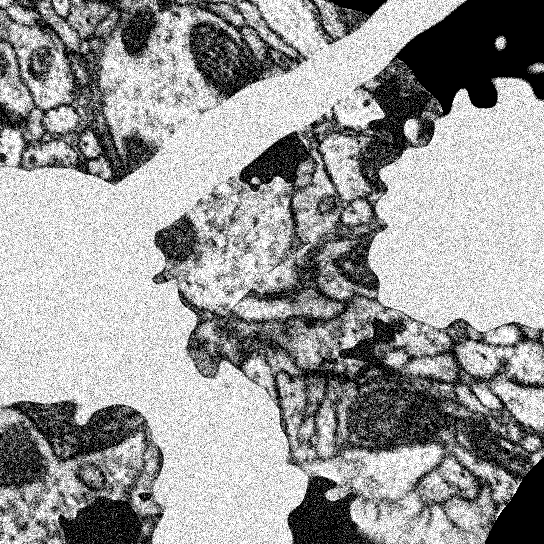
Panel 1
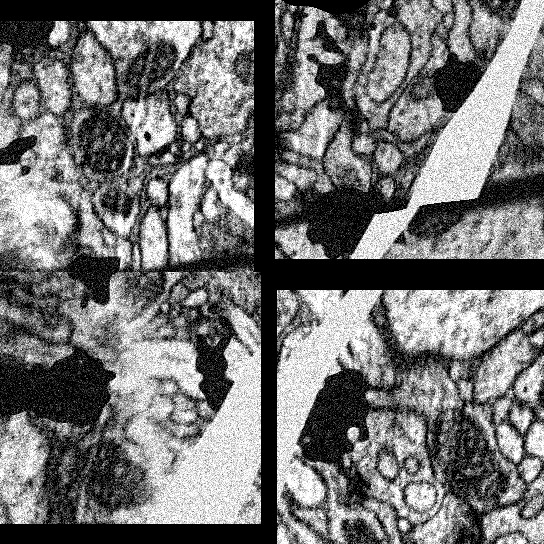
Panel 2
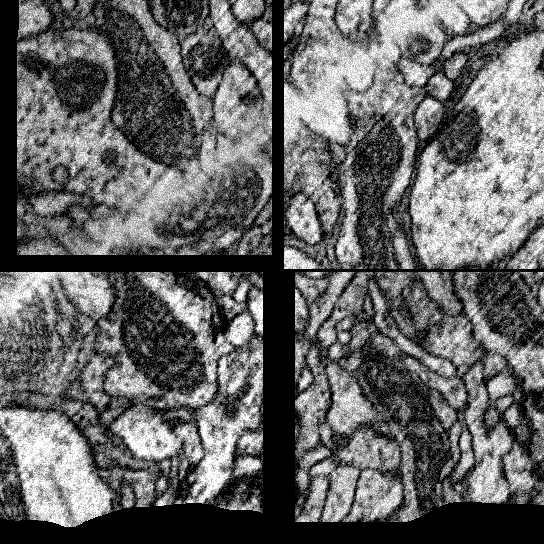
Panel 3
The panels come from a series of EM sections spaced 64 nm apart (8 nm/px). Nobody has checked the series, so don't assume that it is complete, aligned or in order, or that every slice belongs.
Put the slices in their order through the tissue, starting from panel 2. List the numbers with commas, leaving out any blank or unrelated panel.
2, 1, 3

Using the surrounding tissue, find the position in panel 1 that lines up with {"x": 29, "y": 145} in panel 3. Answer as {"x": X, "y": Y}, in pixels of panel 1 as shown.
{"x": 29, "y": 539}

